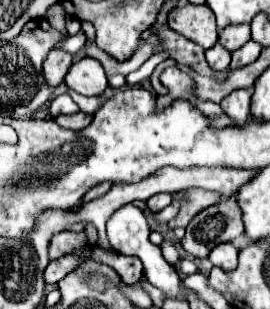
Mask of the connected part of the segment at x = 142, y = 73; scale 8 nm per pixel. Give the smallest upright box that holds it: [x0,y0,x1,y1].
[126,51,169,86]

